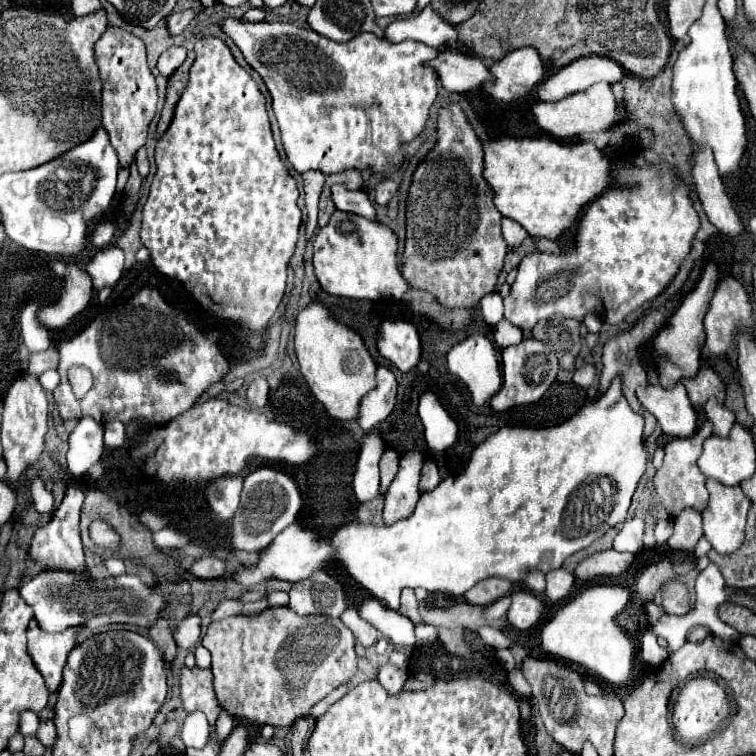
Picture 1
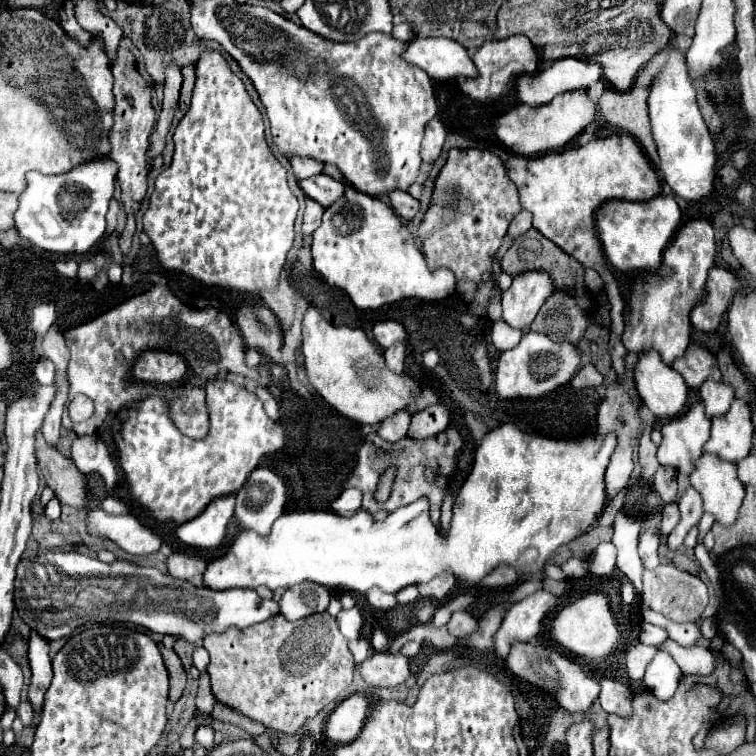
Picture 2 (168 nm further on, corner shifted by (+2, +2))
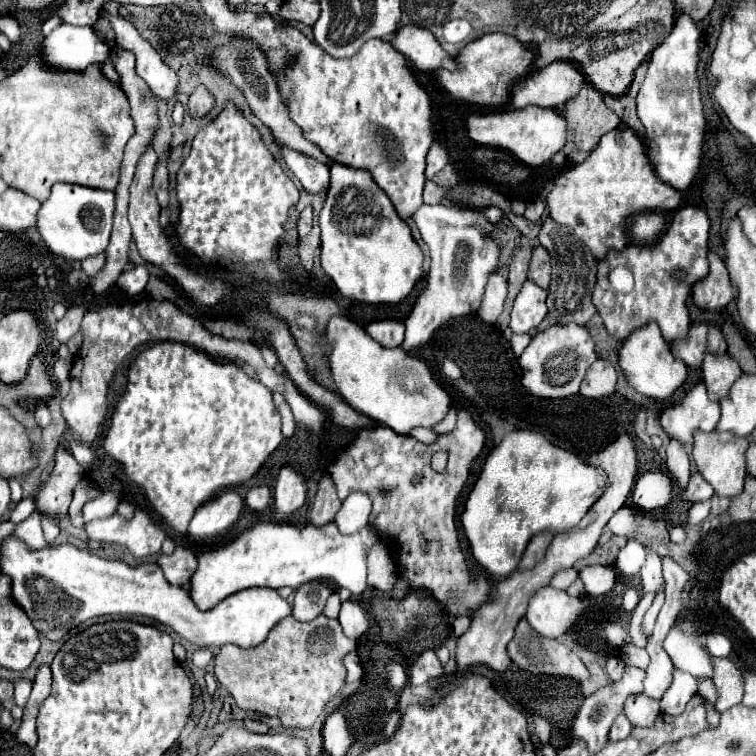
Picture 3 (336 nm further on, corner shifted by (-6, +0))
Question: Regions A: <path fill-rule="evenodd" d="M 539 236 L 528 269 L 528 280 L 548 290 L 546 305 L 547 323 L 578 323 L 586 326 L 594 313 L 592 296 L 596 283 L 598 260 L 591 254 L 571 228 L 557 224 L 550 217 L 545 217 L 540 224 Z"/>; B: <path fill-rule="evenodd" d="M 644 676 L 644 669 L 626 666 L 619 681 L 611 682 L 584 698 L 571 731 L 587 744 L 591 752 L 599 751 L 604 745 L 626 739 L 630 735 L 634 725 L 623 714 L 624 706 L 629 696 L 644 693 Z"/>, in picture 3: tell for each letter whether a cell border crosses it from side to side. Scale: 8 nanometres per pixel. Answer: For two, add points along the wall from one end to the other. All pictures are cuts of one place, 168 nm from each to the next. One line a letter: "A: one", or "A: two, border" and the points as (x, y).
A: two, border (537, 245), (539, 244), (544, 248), (549, 258), (550, 276), (548, 289)
B: two, border (622, 713), (609, 727), (607, 733), (609, 742)

